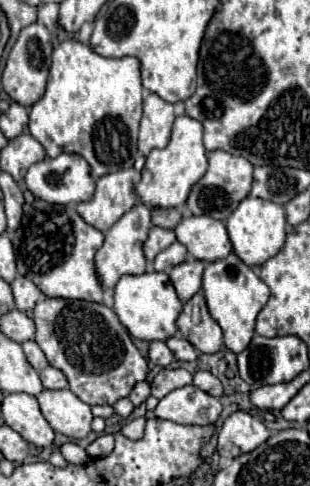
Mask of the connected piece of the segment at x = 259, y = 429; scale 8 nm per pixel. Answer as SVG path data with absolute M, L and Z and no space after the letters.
M238 410L226 418L218 432L218 454L230 460L238 458L258 448L268 436L266 426L256 416Z

